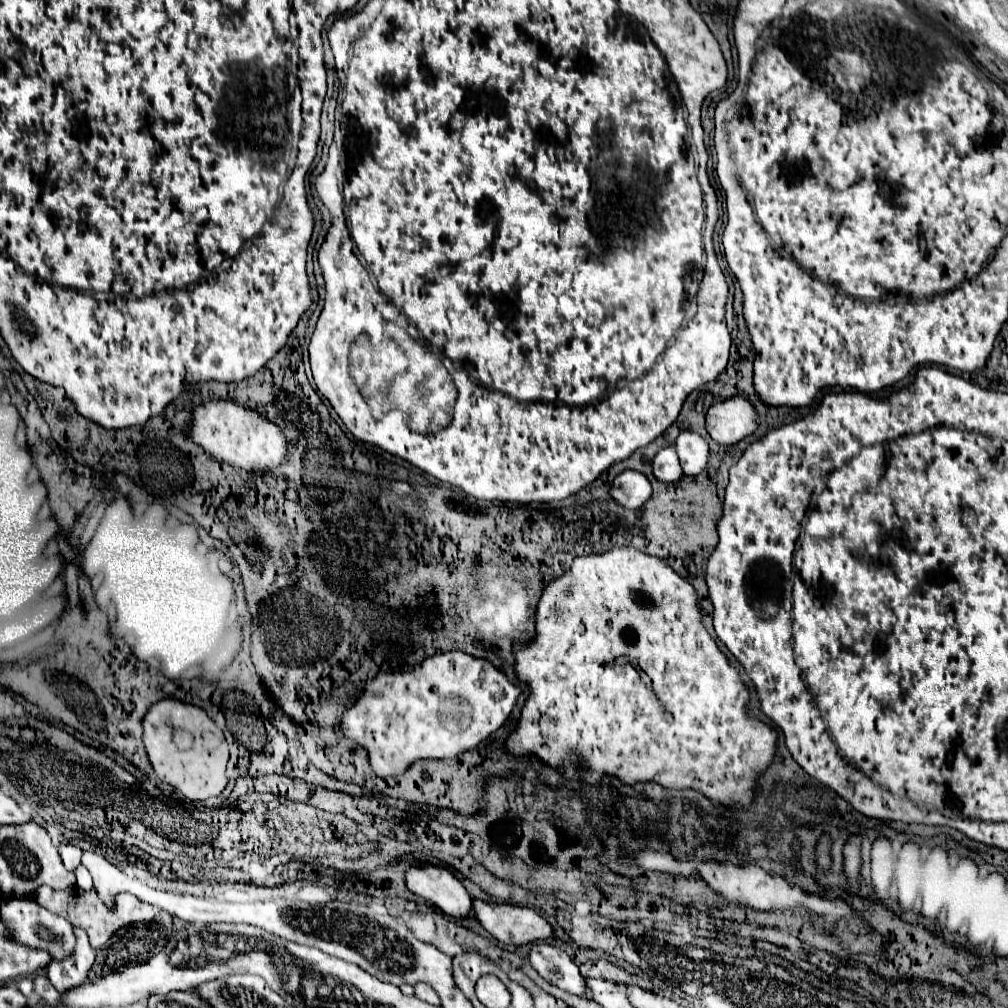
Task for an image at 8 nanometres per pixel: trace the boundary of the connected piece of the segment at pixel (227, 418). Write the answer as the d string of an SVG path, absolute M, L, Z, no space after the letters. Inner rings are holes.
M207 400L191 412L189 438L213 460L239 468L243 472L275 470L289 460L287 438L281 428L277 428L263 414L249 410L233 400Z

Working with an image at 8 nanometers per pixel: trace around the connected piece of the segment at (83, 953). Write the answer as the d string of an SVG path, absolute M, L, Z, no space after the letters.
M73 928L73 930L75 930L77 942L75 942L75 950L71 952L71 958L63 958L47 966L47 976L59 992L65 992L77 984L83 984L95 960L95 950L87 942L87 934L83 934L83 930L79 928Z

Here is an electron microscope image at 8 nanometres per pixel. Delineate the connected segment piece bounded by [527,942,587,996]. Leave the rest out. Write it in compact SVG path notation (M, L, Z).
M539 942L531 946L529 952L531 966L543 976L547 982L559 986L561 990L567 990L575 996L587 996L583 976L579 974L579 968L573 964L573 960L557 946L551 946L547 942Z

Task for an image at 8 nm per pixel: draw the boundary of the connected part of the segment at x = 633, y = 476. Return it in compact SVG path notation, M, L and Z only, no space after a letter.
M625 470L621 472L611 486L611 496L627 508L641 508L651 496L651 482L643 472Z

